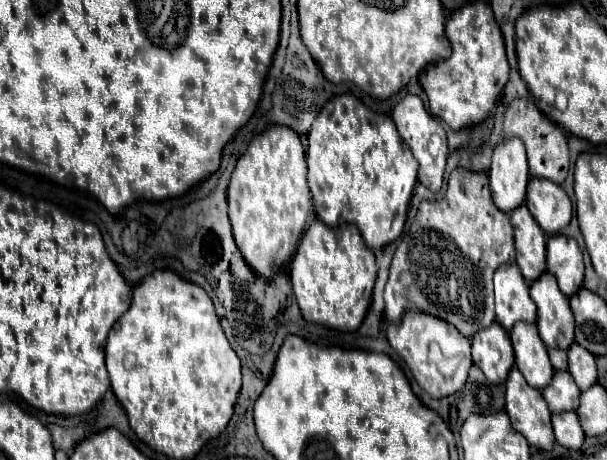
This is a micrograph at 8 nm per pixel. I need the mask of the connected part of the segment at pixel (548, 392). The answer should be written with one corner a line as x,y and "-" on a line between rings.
554,371
554,377
548,383
548,387
542,389
542,395
552,413
576,411
580,389
576,387
576,383
574,383
572,375
568,375
568,371

